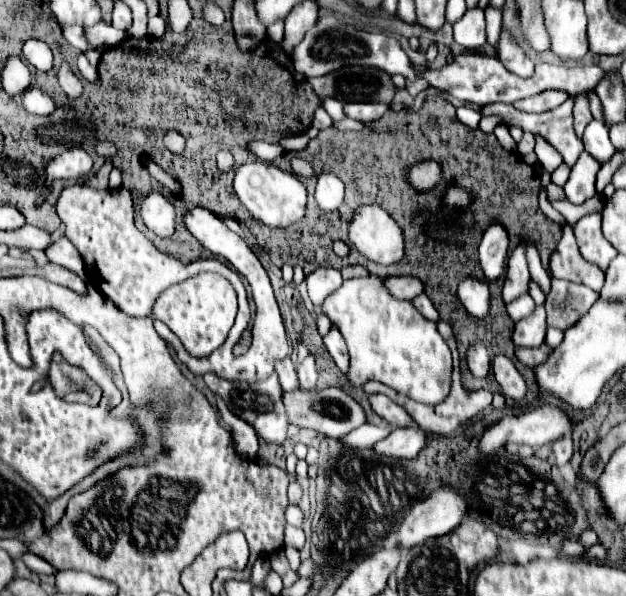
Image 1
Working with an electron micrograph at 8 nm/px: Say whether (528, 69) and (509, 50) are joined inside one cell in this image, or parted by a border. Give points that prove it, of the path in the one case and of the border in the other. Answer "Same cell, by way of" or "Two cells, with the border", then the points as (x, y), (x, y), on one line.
Same cell, by way of (525, 69)

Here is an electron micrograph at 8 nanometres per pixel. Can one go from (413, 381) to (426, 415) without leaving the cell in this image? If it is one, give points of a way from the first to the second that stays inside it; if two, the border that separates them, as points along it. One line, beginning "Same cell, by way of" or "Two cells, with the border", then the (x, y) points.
Two cells, with the border (386, 385), (391, 386), (394, 390), (397, 390), (397, 393), (401, 393), (405, 397), (432, 406), (443, 402), (448, 397), (448, 394)

